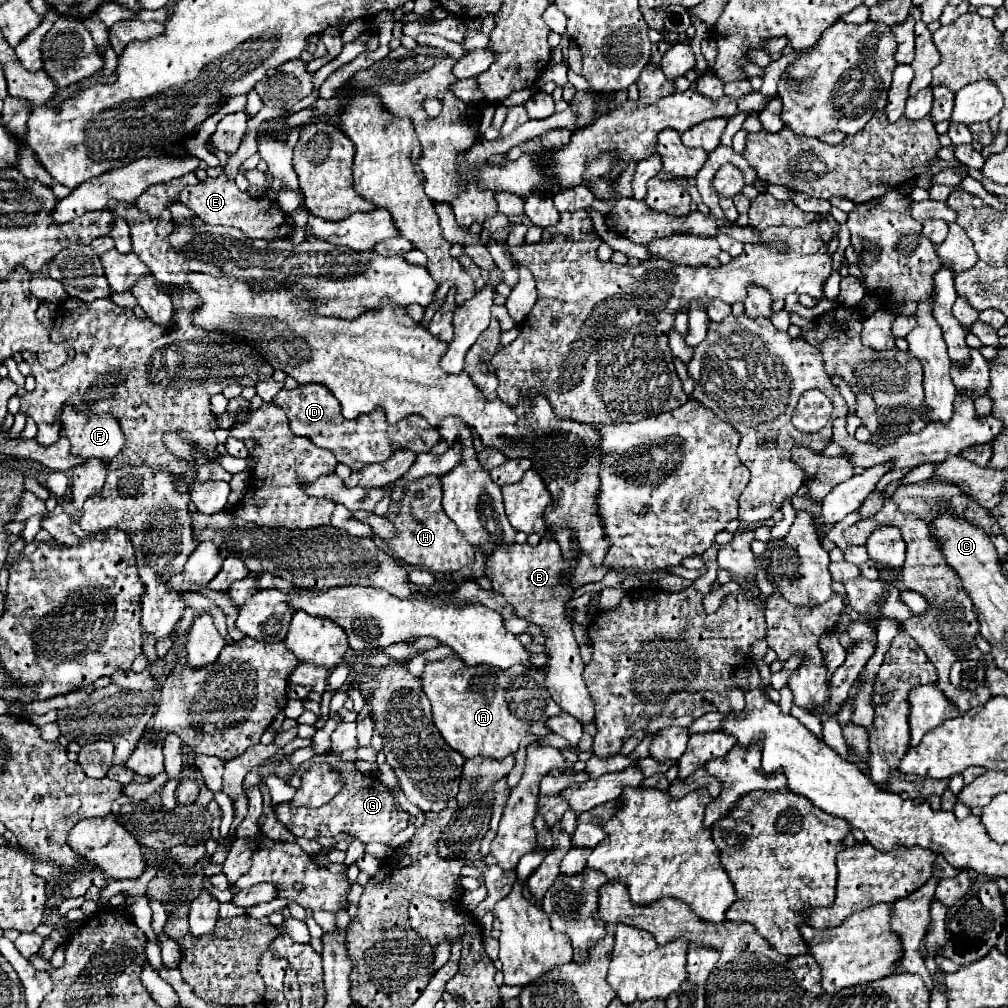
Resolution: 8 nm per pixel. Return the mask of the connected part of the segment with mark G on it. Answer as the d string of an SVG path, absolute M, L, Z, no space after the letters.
M330 751L326 755L314 755L312 761L306 761L300 765L300 769L288 779L288 785L300 785L300 771L306 771L310 765L314 763L330 763L336 765L344 779L346 785L342 787L342 791L324 807L320 809L310 809L310 807L292 807L290 803L280 803L276 807L276 819L296 837L306 837L306 839L316 839L318 835L324 837L336 837L342 831L352 833L356 839L360 839L362 843L370 843L370 841L378 841L378 843L388 843L396 833L400 833L402 829L408 827L408 819L410 815L400 807L400 803L396 801L394 793L376 777L368 777L364 773L358 771L358 767L354 763L342 763L342 755L336 751Z

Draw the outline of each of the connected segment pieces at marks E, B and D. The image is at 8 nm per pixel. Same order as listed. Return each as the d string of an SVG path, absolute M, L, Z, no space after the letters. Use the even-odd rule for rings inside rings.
M226 173L218 175L216 179L200 181L194 187L186 187L180 193L180 201L190 207L204 223L208 225L230 225L242 229L250 239L264 239L264 241L276 241L290 237L294 229L294 221L290 215L286 215L278 201L270 201L264 197L250 197L246 191L240 191L232 179L226 177Z
M546 531L546 535L540 539L536 547L524 543L524 545L498 547L494 553L490 553L486 559L486 577L492 581L492 589L504 595L504 599L514 607L518 617L542 629L542 635L546 637L544 653L548 657L548 663L544 665L546 689L566 713L574 715L580 723L586 725L594 721L594 701L582 681L584 663L580 659L578 643L572 633L570 613L566 611L566 603L572 599L574 589L570 587L568 581L564 581L576 565L578 557L564 559L556 537L550 531Z
M314 383L298 385L292 391L282 389L272 399L272 403L286 411L290 429L296 435L308 437L318 447L330 449L336 455L336 459L346 463L352 471L360 471L364 465L386 461L394 451L400 451L400 449L410 449L414 453L428 453L440 441L438 429L430 427L430 423L418 415L406 417L398 425L390 425L382 415L382 411L374 411L356 421L346 421L340 415L338 399L334 399L330 389Z

